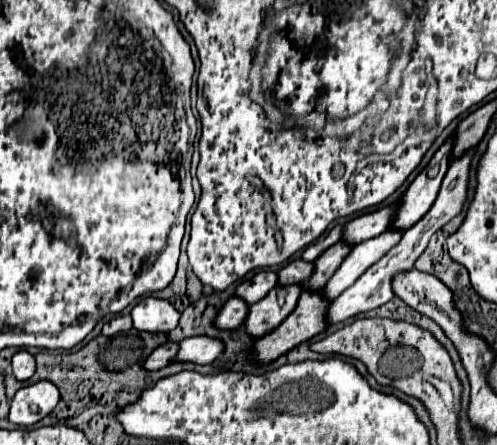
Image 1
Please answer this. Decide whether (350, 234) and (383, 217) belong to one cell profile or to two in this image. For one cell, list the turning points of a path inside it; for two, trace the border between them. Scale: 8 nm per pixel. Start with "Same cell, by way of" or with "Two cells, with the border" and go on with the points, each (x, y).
Same cell, by way of (378, 228)

